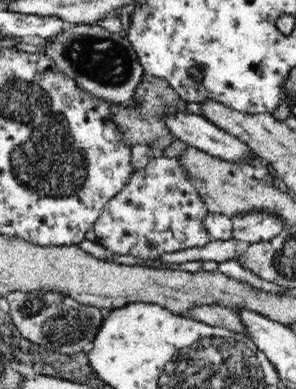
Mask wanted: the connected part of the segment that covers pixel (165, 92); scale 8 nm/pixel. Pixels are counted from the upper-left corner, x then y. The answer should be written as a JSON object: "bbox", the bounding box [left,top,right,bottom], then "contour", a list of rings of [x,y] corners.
{"bbox":[109,74,189,154],"contour":[[[144,74],[139,81],[139,85],[135,87],[133,91],[133,103],[131,105],[121,105],[120,103],[112,103],[109,101],[110,118],[114,122],[114,125],[118,128],[118,131],[122,133],[122,143],[129,148],[137,147],[137,145],[148,145],[156,151],[160,151],[161,154],[164,150],[171,146],[172,142],[177,140],[177,137],[173,136],[171,130],[167,128],[167,117],[169,114],[189,113],[187,103],[180,99],[180,95],[172,88],[172,85],[163,77],[155,77],[149,74]]]}

